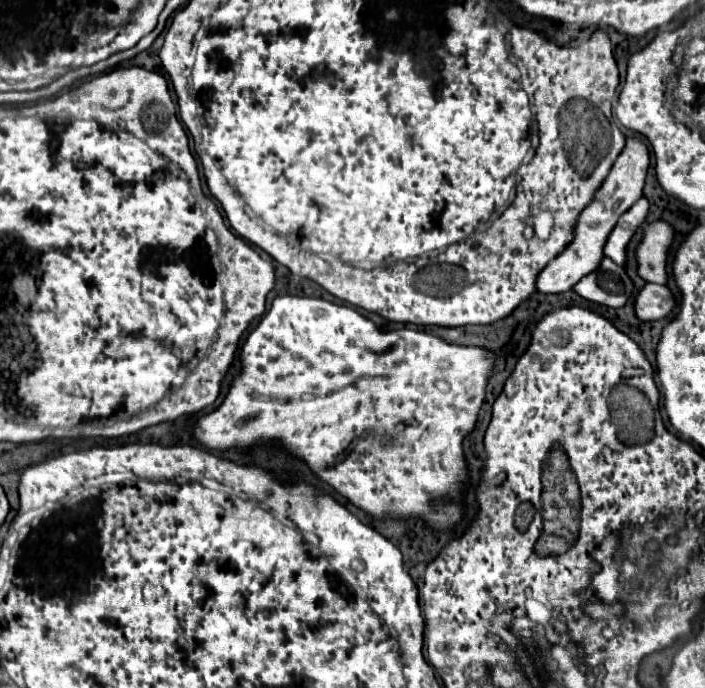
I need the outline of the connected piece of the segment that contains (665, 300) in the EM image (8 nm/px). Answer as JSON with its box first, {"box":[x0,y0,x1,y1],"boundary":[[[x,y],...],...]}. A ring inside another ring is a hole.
{"box":[634,284,674,320],"boundary":[[[644,284],[634,302],[634,312],[640,320],[660,320],[674,308],[674,296],[668,286]]]}

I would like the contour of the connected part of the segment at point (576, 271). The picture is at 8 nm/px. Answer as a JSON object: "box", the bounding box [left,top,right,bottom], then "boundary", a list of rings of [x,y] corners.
{"box":[536,136,650,294],"boundary":[[[628,136],[624,150],[620,152],[614,166],[610,168],[610,174],[604,178],[604,182],[596,190],[592,202],[580,212],[574,232],[572,232],[572,242],[566,244],[566,248],[558,256],[554,256],[546,264],[546,268],[538,274],[538,278],[536,278],[538,292],[542,292],[542,294],[568,292],[582,276],[586,276],[586,274],[594,272],[594,268],[598,268],[598,264],[602,260],[602,248],[604,248],[610,228],[614,228],[618,216],[622,212],[626,212],[626,208],[630,208],[634,204],[634,200],[642,198],[642,188],[644,188],[648,166],[650,166],[650,156],[648,156],[646,144],[640,138]]]}

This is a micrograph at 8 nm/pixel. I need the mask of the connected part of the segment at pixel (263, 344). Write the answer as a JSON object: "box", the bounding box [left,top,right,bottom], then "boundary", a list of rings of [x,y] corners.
{"box":[194,296,494,530],"boundary":[[[278,296],[274,298],[270,310],[264,314],[260,324],[254,328],[254,332],[248,334],[242,352],[240,352],[242,372],[232,380],[232,386],[218,410],[212,414],[200,418],[200,422],[194,426],[194,436],[208,446],[210,450],[230,450],[230,448],[242,448],[246,450],[254,442],[262,440],[278,440],[288,452],[302,458],[314,474],[318,474],[326,484],[334,486],[342,496],[346,496],[352,504],[358,508],[370,512],[376,518],[382,518],[384,514],[392,516],[422,516],[432,528],[444,530],[452,524],[458,524],[464,516],[464,506],[456,500],[442,502],[442,496],[458,496],[468,472],[466,472],[466,458],[462,450],[462,440],[468,432],[474,430],[478,410],[484,402],[484,386],[492,374],[494,366],[494,354],[486,352],[482,348],[472,346],[454,346],[444,342],[438,336],[418,332],[418,330],[380,330],[376,324],[362,314],[358,314],[354,308],[340,306],[334,302],[326,302],[322,298],[308,298],[308,296]]]}

